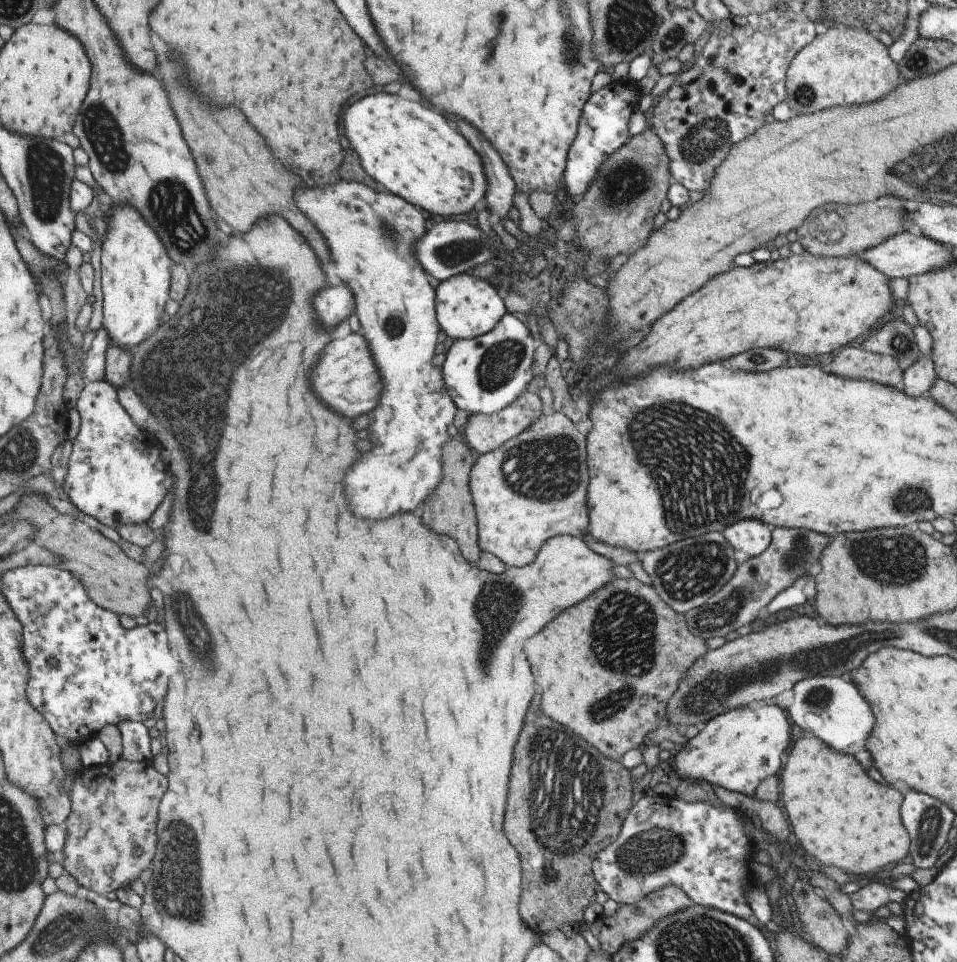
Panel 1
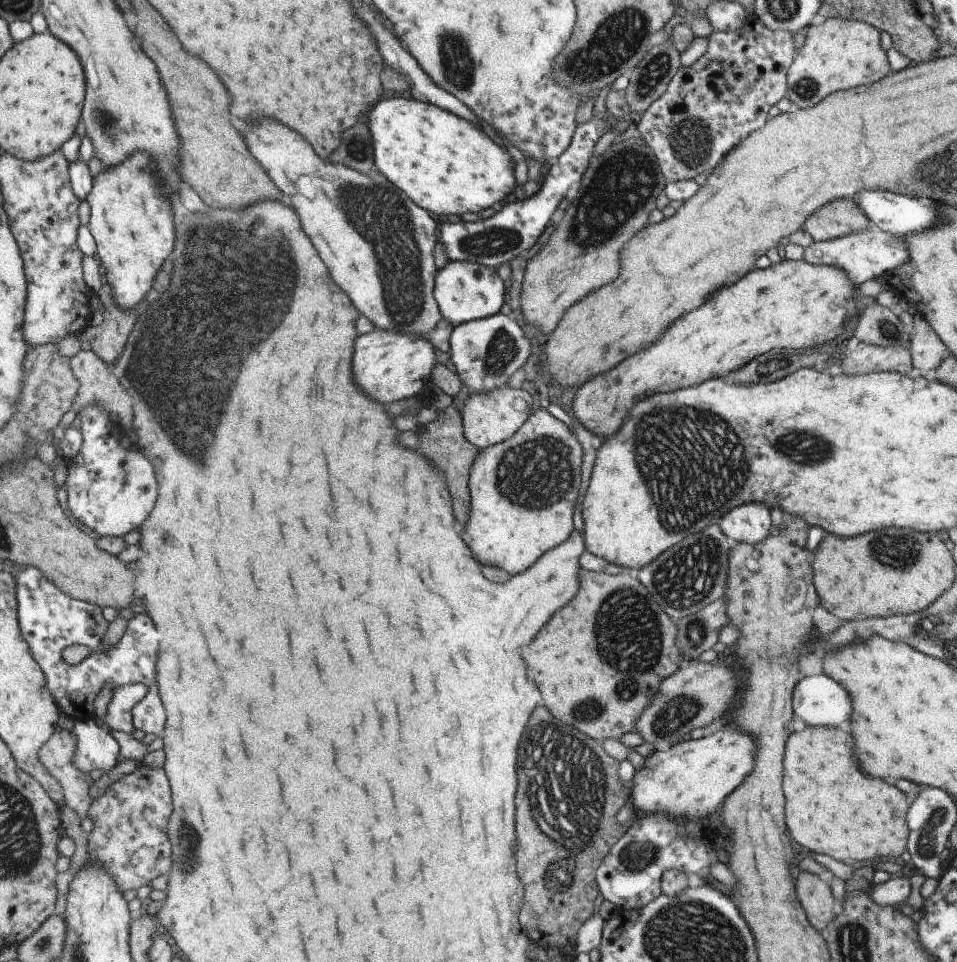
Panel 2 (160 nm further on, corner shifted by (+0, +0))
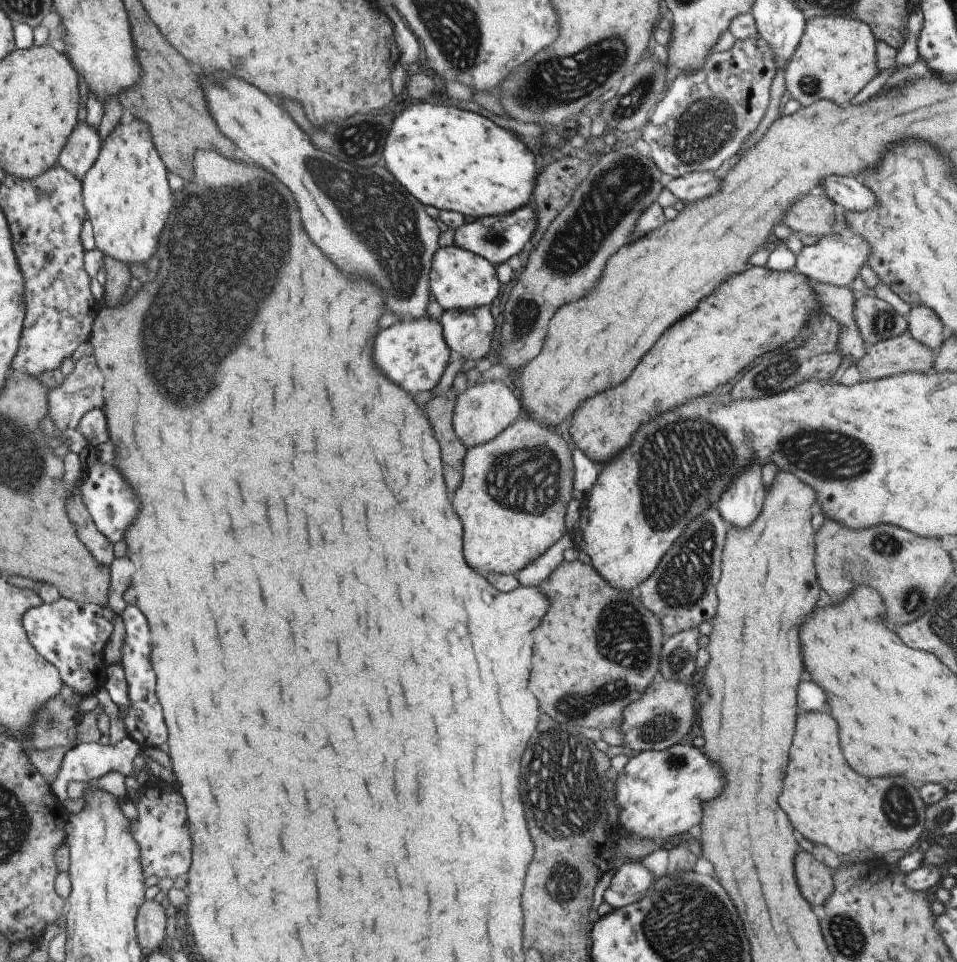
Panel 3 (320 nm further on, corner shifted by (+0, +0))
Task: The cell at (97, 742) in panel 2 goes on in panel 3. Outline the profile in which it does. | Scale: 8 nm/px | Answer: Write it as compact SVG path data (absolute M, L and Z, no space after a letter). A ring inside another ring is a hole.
M130 736L117 742L115 746L103 746L103 744L98 742L81 743L65 755L56 781L53 781L51 784L52 791L65 804L69 798L67 796L67 788L69 788L71 782L91 782L91 780L97 780L97 778L105 776L111 770L117 771L124 776L129 776L129 774L136 775L139 784L145 789L151 783L157 784L160 780L152 772L145 774L142 769L137 770L135 768L135 758L137 758L137 754L140 754L141 748L142 746Z

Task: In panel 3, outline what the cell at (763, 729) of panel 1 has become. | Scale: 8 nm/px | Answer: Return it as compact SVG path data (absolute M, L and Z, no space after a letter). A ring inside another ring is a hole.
M675 744L668 746L663 750L648 750L637 753L635 756L629 758L623 769L620 770L615 779L615 806L618 808L617 813L617 829L621 828L625 834L630 834L631 838L647 838L652 840L655 843L663 843L671 836L675 836L675 834L683 834L683 832L687 832L689 828L693 828L693 826L697 826L699 824L699 820L701 820L701 806L699 804L703 804L705 800L711 800L711 798L715 798L719 792L721 792L721 786L723 786L723 780L721 780L721 768L717 768L713 762L709 762L697 748L691 748L689 744Z

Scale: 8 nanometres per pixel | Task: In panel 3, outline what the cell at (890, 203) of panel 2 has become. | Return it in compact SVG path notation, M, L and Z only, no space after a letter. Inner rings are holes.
M829 176L823 178L818 188L830 201L839 204L851 212L861 212L876 205L873 194L863 188L861 182L847 176Z

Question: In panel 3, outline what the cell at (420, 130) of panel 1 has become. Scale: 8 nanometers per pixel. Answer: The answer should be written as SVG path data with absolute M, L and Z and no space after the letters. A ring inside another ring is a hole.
M421 102L399 112L384 160L401 184L430 210L453 210L480 219L512 213L532 202L536 148L478 113Z

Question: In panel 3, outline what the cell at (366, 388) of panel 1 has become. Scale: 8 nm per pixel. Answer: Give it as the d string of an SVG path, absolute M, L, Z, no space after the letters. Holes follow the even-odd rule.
M429 316L420 319L401 319L377 336L377 366L381 366L381 370L389 374L389 378L393 378L393 382L405 386L405 390L409 390L411 394L431 391L443 370L447 368L449 346L447 342L443 342L444 336L441 336L439 323Z

